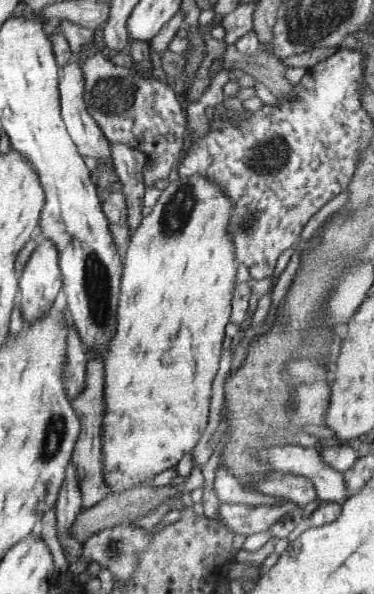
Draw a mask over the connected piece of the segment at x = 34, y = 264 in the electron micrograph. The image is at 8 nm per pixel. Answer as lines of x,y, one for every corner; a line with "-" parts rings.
47,238
38,240
36,249
32,251
32,255
28,258
21,275
19,276
18,305
24,318
25,326
36,323
40,317
44,317
44,313
52,307
52,303
60,289
63,287
63,280
58,261
58,249

